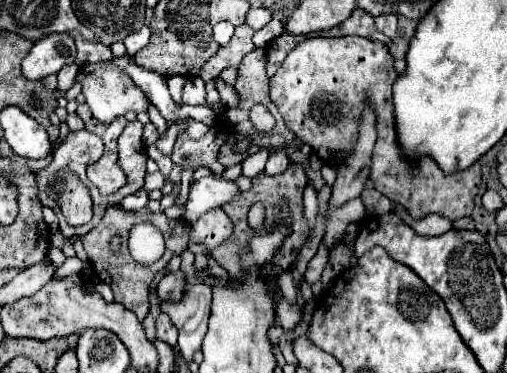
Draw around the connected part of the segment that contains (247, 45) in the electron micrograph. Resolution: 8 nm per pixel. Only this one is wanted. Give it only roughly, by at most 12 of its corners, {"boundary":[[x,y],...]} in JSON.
{"boundary":[[247,25],[235,29],[231,41],[219,47],[199,77],[211,81],[225,67],[239,67],[255,49],[255,31]]}

